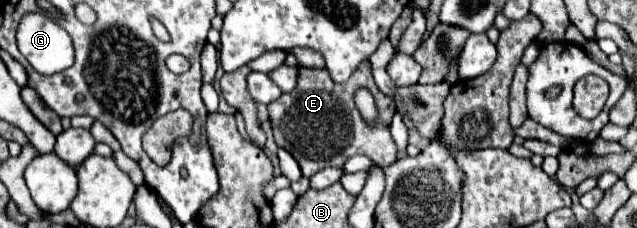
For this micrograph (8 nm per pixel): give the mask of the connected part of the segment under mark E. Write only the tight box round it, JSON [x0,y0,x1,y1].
[268,61,396,178]

